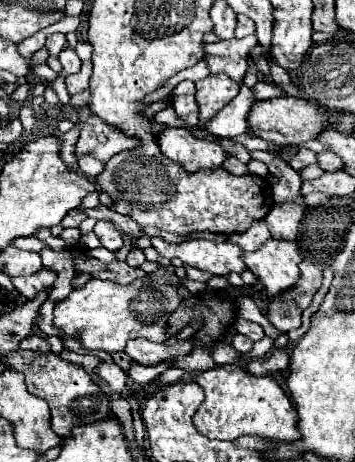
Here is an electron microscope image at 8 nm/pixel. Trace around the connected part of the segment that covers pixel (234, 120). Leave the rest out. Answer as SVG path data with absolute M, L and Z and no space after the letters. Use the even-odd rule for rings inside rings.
M241 86L239 96L235 96L235 100L231 100L231 104L223 108L223 112L217 112L209 122L203 124L205 130L225 138L233 138L247 132L247 114L255 102L257 100L253 98L253 88Z

